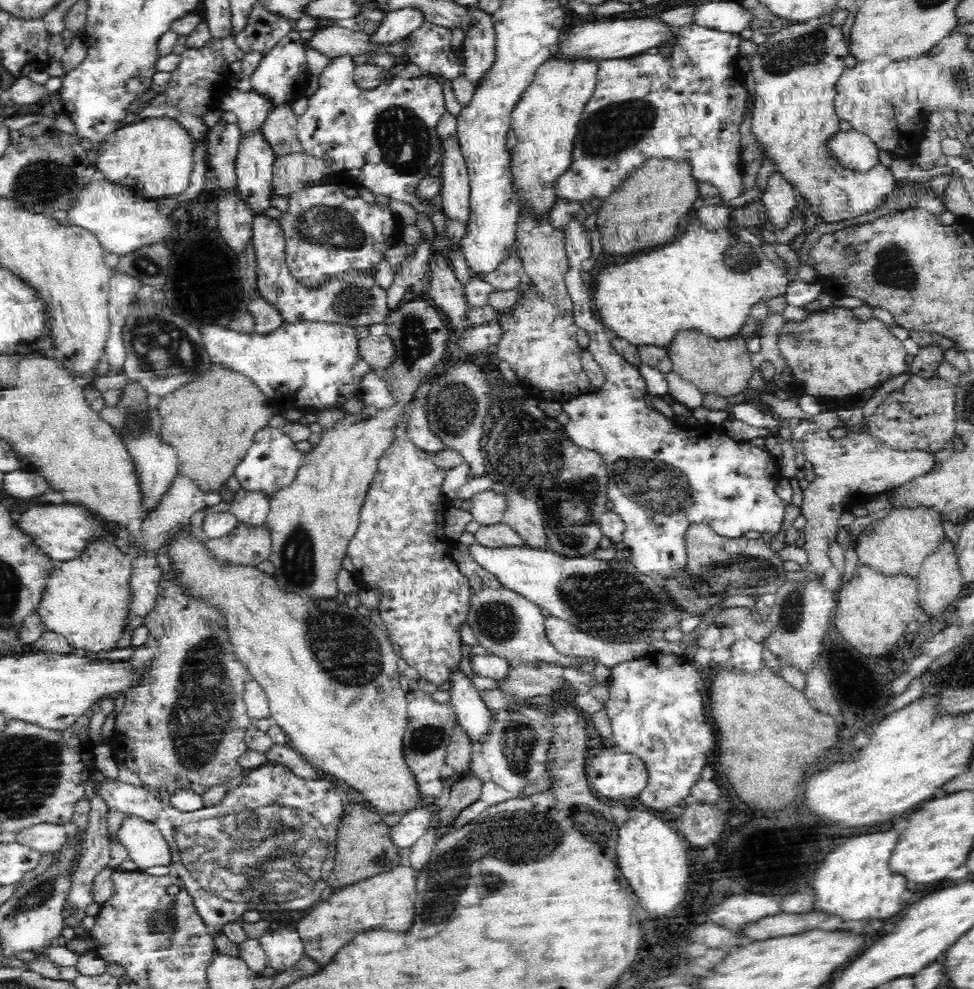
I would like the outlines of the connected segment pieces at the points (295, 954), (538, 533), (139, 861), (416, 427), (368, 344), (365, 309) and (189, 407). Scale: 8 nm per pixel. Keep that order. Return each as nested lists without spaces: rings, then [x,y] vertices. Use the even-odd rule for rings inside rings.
[[[269,928],[259,941],[265,950],[270,968],[274,968],[275,972],[292,968],[305,954],[302,939],[292,928]]]
[[[522,493],[506,495],[506,510],[502,522],[511,526],[530,548],[545,548],[544,517],[533,500]]]
[[[124,816],[117,839],[139,870],[172,863],[172,851],[164,835],[156,825],[138,816]]]
[[[428,395],[413,400],[414,409],[407,422],[407,436],[412,443],[427,453],[444,450],[445,446],[438,440],[428,426]]]
[[[368,336],[358,342],[360,358],[364,362],[363,367],[372,367],[374,371],[380,368],[388,368],[392,360],[396,358],[396,347],[390,336]]]
[[[256,215],[252,224],[253,249],[257,262],[257,284],[260,297],[270,302],[272,307],[281,314],[283,322],[311,320],[312,322],[328,322],[330,324],[346,324],[348,326],[369,326],[384,324],[388,316],[387,294],[374,281],[374,275],[359,272],[358,278],[328,278],[316,287],[304,285],[295,279],[286,264],[284,239],[279,220]]]
[[[210,364],[200,376],[190,380],[188,384],[162,396],[159,405],[161,430],[160,439],[170,447],[176,449],[178,472],[187,476],[198,488],[204,492],[219,491],[230,476],[234,476],[236,465],[244,458],[251,448],[255,434],[267,425],[274,413],[278,413],[268,403],[265,394],[242,372],[234,372],[224,368],[222,364]]]

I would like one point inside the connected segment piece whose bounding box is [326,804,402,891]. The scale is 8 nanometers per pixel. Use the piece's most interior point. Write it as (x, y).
(364, 848)

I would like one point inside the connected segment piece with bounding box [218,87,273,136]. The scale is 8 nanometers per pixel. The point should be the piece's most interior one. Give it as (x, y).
(251, 108)

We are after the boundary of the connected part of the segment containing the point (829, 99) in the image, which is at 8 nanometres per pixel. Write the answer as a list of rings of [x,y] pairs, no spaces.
[[[814,19],[792,23],[792,26],[781,23],[778,32],[769,35],[764,43],[758,45],[756,54],[750,60],[756,88],[751,132],[756,142],[762,146],[763,158],[774,161],[776,171],[812,206],[820,223],[842,222],[869,214],[896,188],[896,180],[890,167],[878,164],[868,173],[846,169],[829,156],[829,148],[825,146],[840,131],[840,118],[836,114],[834,100],[836,84],[847,69],[844,62],[848,56],[847,46],[846,34],[842,34],[840,28],[832,28],[830,23],[816,26]]]

